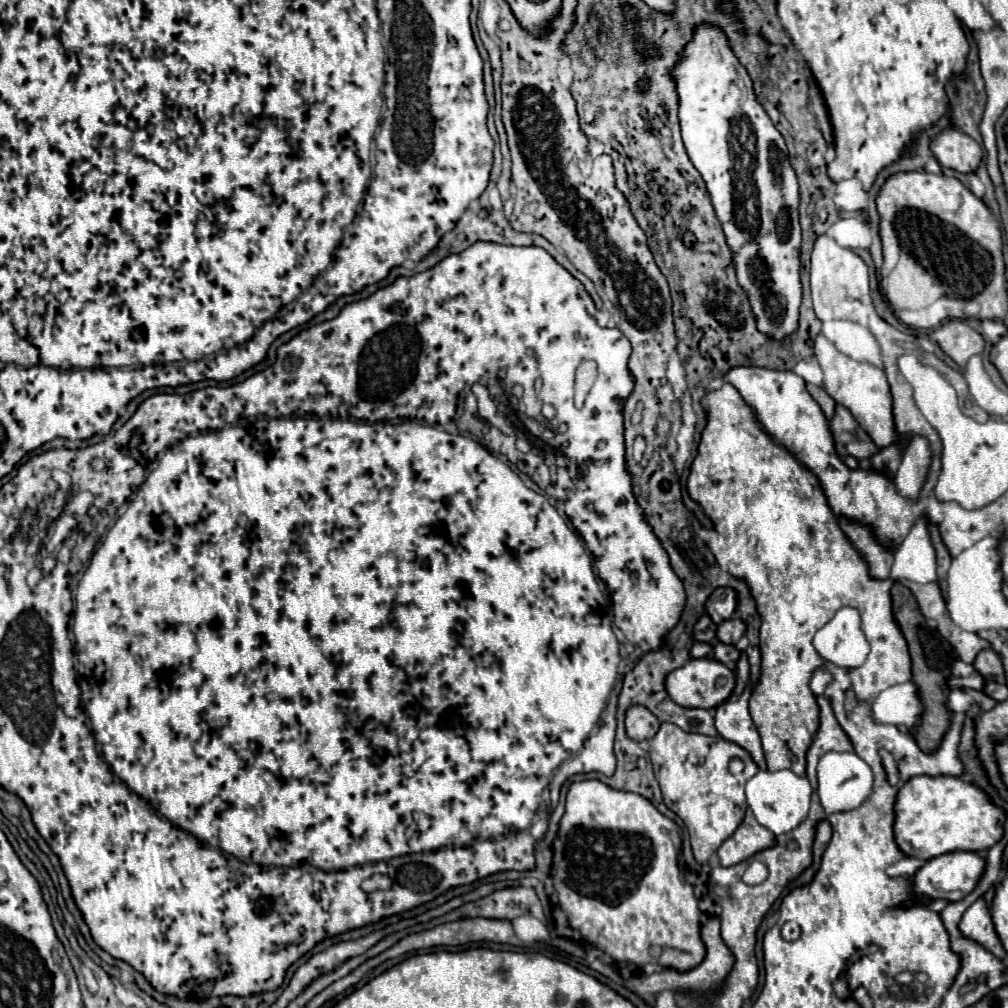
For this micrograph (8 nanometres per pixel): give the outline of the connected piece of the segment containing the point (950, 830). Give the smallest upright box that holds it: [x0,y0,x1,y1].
[893,776,1005,860]

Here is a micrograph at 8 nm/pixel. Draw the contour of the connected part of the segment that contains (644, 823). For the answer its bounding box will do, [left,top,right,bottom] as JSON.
[551,780,705,970]

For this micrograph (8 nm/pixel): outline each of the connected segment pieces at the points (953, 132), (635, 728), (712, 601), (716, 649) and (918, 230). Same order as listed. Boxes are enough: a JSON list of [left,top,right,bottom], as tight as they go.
[[929,128,983,172],[625,706,661,742],[705,588,735,624],[713,642,739,668],[877,170,1007,328]]

